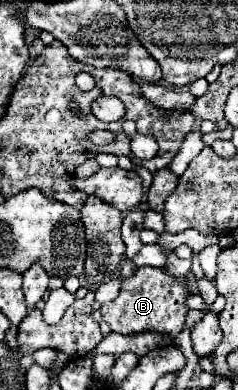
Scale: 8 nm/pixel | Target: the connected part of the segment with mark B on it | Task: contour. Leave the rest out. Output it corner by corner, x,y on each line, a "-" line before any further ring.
140,267
132,277
122,281
120,295
114,301
104,303
100,313
114,333
132,335
150,329
166,337
176,337
184,327
184,319
188,313
186,307
188,297
190,297
190,289
186,289
176,277
164,273
164,269

